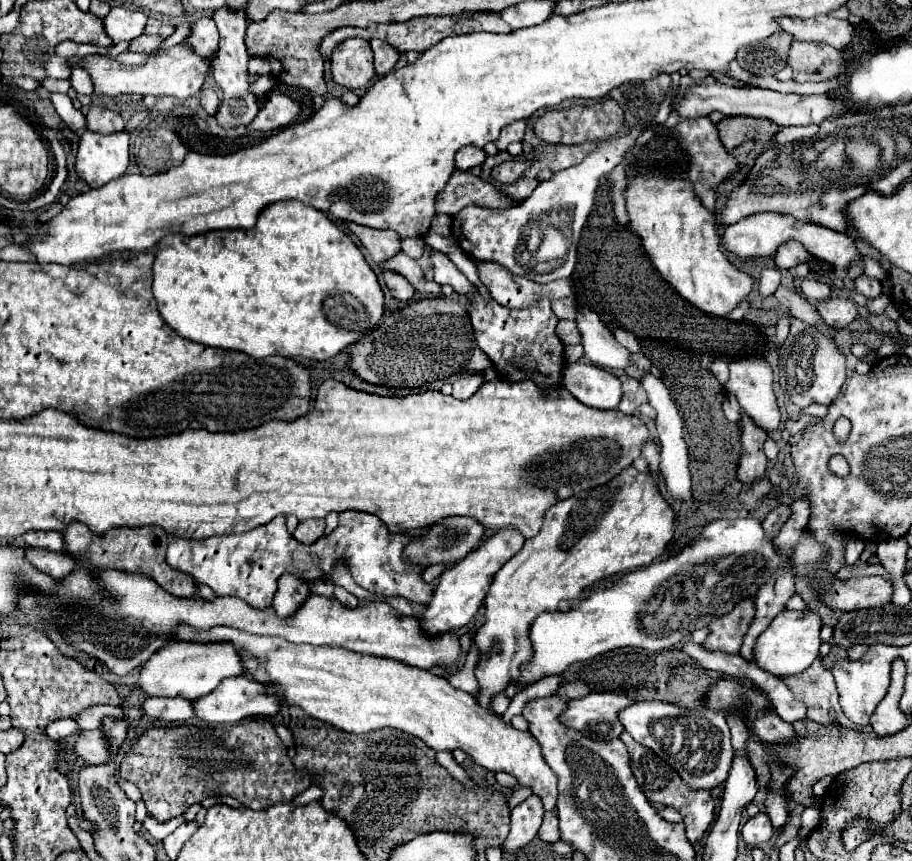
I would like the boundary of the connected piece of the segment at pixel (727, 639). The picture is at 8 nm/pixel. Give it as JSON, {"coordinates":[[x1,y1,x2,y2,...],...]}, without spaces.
{"coordinates":[[744,599,740,601,730,613,722,615,720,619,714,619,708,629,708,637,704,645,710,651,726,651,726,653,738,653,740,643,754,619,754,599]]}

